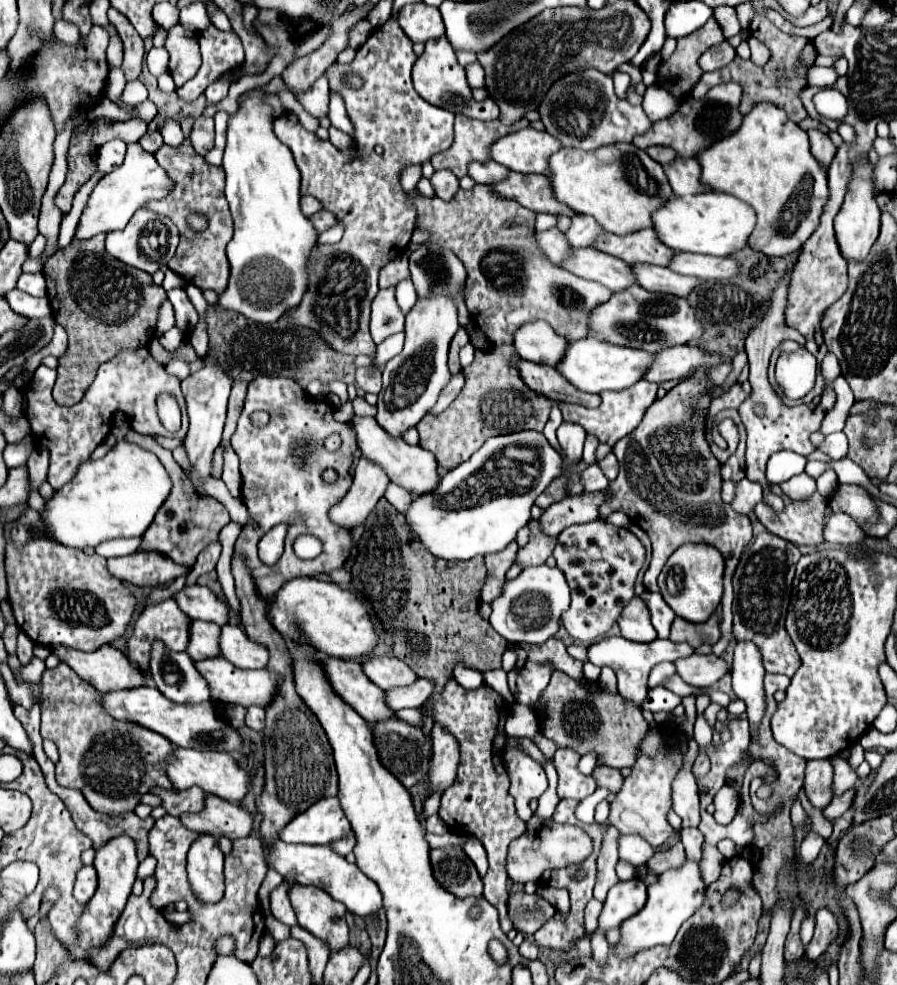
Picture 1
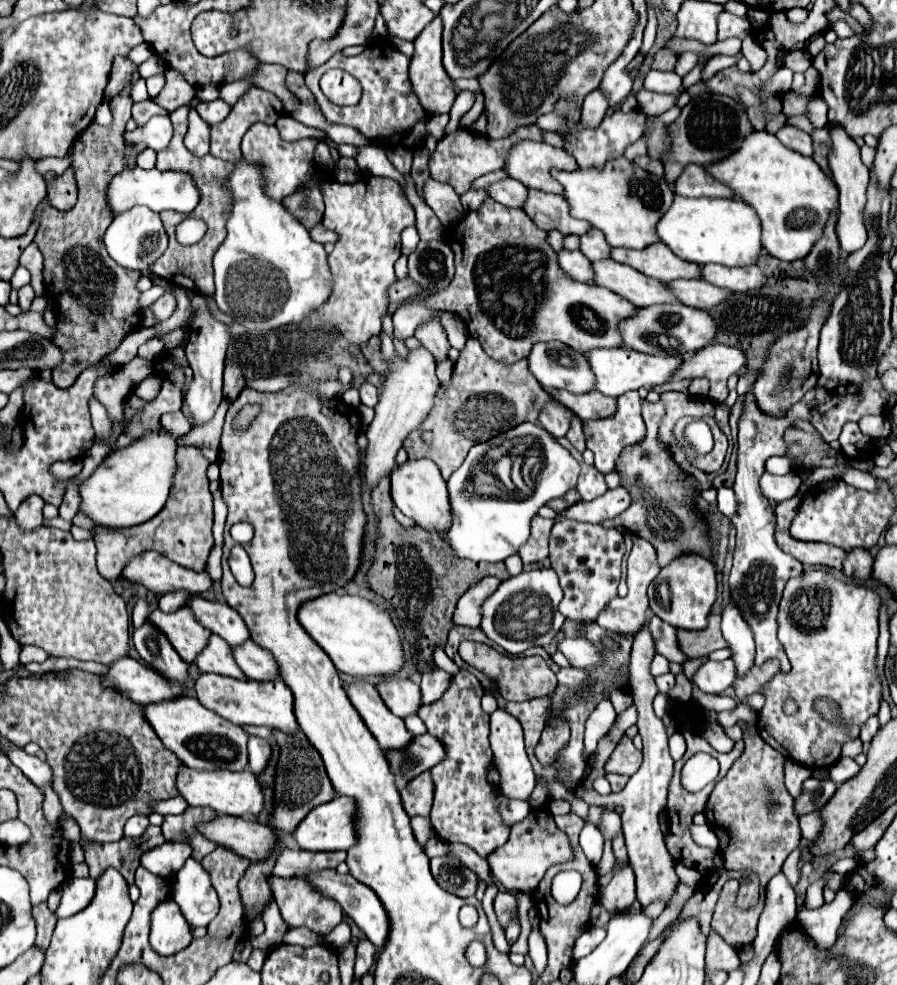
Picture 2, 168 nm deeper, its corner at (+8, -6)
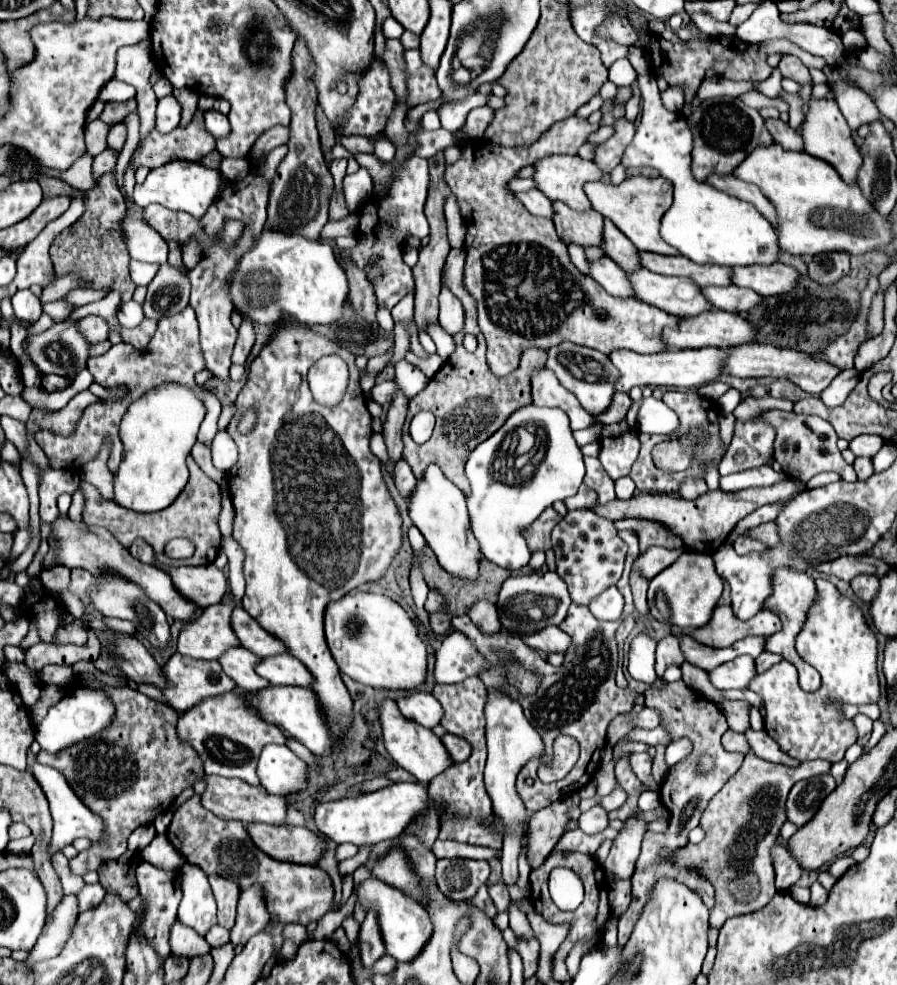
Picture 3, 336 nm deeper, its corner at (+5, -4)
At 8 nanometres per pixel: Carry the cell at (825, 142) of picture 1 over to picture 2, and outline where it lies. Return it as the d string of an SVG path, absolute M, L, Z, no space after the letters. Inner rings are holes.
M788 124L788 126L784 126L782 130L778 130L778 132L776 132L776 136L778 136L778 140L780 140L782 144L786 144L788 148L792 148L792 150L800 152L802 156L812 156L812 152L814 152L810 134L802 132L802 130L800 130L800 128L796 128L796 126L790 126L790 124Z

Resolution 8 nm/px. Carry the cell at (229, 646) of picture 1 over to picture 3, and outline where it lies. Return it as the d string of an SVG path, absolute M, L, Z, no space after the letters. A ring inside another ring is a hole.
M287 652L273 658L263 658L257 664L257 674L277 686L279 684L281 686L311 686L313 684L313 674L305 668L305 664Z

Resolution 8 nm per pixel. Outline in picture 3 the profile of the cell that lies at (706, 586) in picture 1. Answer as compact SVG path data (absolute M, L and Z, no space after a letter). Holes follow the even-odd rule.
M683 552L677 562L673 562L671 566L667 566L665 570L661 570L661 574L657 574L651 584L649 584L649 592L647 592L647 602L651 608L651 616L659 620L659 610L655 606L655 594L657 590L661 590L667 598L669 604L669 624L671 626L679 626L679 628L701 628L709 622L713 608L723 592L723 580L721 576L715 572L715 564L713 558L707 554L699 554L699 552Z

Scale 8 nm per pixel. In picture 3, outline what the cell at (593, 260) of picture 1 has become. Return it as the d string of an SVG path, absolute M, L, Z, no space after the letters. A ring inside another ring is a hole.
M641 268L637 272L631 272L629 280L633 282L635 298L649 302L673 316L693 318L713 308L703 296L701 288L691 282L691 278L659 276L651 270Z

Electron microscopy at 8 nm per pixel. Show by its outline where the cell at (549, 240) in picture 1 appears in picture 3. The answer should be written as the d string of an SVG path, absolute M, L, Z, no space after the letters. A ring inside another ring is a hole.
M603 256L597 262L591 262L591 272L589 274L595 282L599 282L613 296L619 296L619 298L635 296L633 286L627 278L627 272L607 256Z

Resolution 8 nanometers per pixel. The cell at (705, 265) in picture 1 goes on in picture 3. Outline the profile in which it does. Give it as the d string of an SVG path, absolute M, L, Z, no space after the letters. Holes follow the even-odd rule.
M787 264L733 268L733 284L751 288L761 296L781 296L795 290L799 272Z

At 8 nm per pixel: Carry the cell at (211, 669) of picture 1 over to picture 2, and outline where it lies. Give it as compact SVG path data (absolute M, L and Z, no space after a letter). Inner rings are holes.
M200 674L196 678L196 698L202 706L208 710L220 714L222 718L230 720L232 724L252 724L252 726L268 726L268 728L278 728L278 730L298 730L298 722L294 718L292 710L292 692L282 680L274 682L256 682L256 680L238 680L238 678L228 678L220 674Z

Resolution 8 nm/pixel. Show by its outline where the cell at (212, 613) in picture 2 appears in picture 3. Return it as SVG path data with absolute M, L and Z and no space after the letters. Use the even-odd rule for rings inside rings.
M237 606L233 610L231 622L233 622L233 630L235 630L237 638L241 640L241 646L251 650L259 658L269 658L269 656L287 652L285 644L279 638L275 638L273 634L269 634L267 630L263 630L261 624L257 620L253 620L241 606Z

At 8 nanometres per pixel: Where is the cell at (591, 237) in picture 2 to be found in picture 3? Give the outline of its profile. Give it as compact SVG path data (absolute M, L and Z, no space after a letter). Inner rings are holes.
M605 218L605 254L609 258L613 258L619 266L623 266L625 272L635 272L641 268L641 258L639 258L639 250L629 242L629 238L625 234L621 234L621 230L617 230L617 226L613 226L613 222L609 218Z

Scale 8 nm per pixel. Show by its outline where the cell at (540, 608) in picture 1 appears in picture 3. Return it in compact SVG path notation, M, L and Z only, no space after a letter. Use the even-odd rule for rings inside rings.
M547 570L547 572L533 572L533 574L527 574L527 576L509 578L505 582L505 586L501 588L501 592L499 592L497 610L499 610L501 626L505 630L517 630L517 632L529 634L529 630L539 630L541 626L549 626L549 624L557 626L557 624L561 624L563 618L567 616L569 604L571 604L571 598L569 598L569 592L567 592L567 584L561 580L561 576L557 572ZM531 606L541 608L545 618L539 620L539 622L533 622L527 616L527 610Z

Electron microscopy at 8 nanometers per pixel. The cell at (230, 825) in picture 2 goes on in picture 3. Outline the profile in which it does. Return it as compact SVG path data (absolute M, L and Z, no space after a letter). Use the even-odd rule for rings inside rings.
M255 824L247 826L247 830L265 854L283 862L317 864L327 850L327 842L321 836L301 826Z

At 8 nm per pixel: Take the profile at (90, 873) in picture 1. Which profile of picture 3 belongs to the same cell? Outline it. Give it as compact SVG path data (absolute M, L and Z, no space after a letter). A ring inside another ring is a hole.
M87 884L79 894L77 894L77 898L79 898L79 910L81 912L85 912L85 910L91 910L91 908L95 908L95 906L99 906L101 902L103 902L103 898L105 898L105 888L101 886L101 884Z

